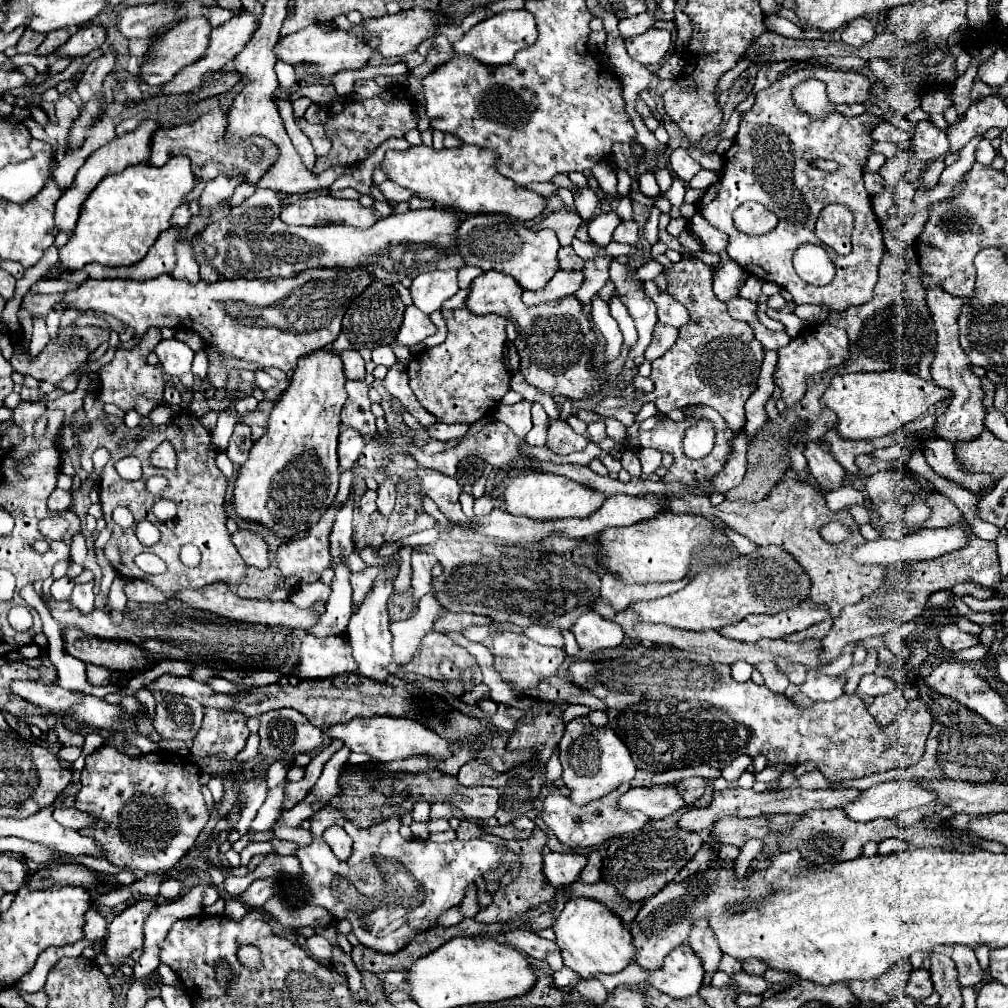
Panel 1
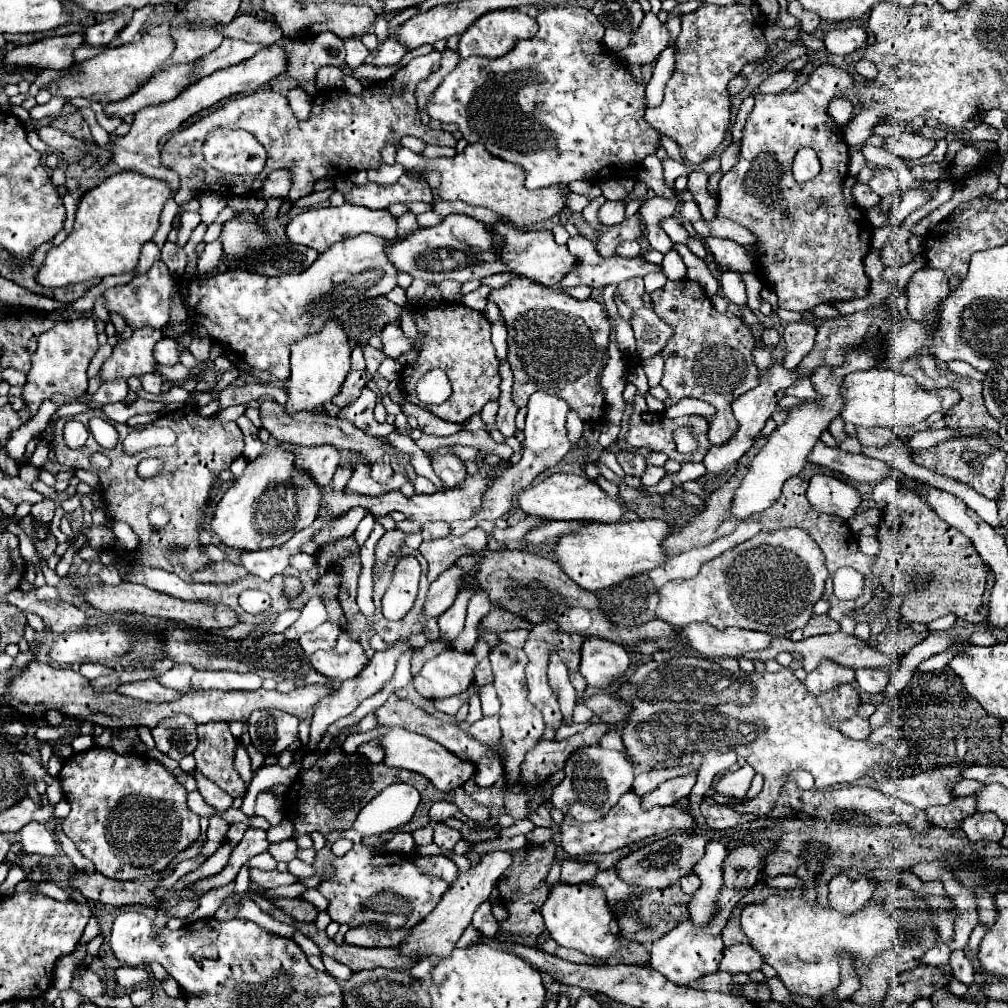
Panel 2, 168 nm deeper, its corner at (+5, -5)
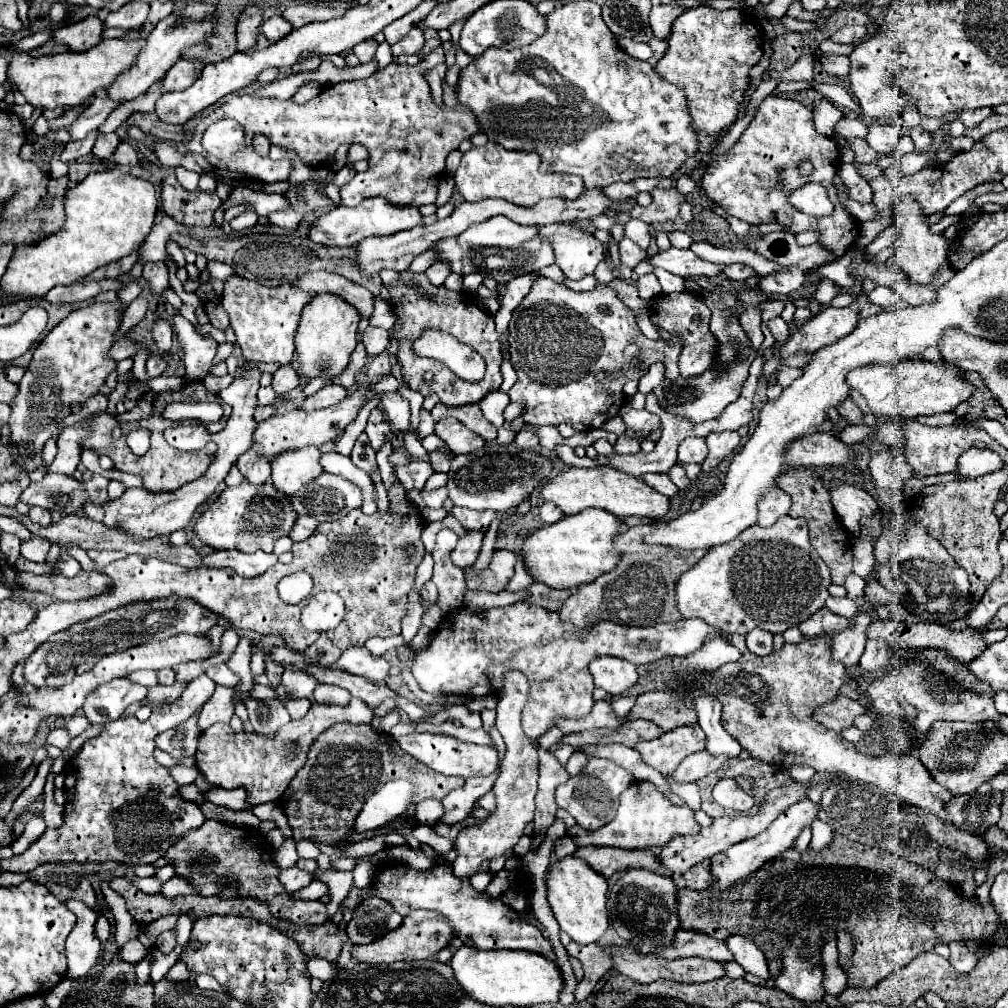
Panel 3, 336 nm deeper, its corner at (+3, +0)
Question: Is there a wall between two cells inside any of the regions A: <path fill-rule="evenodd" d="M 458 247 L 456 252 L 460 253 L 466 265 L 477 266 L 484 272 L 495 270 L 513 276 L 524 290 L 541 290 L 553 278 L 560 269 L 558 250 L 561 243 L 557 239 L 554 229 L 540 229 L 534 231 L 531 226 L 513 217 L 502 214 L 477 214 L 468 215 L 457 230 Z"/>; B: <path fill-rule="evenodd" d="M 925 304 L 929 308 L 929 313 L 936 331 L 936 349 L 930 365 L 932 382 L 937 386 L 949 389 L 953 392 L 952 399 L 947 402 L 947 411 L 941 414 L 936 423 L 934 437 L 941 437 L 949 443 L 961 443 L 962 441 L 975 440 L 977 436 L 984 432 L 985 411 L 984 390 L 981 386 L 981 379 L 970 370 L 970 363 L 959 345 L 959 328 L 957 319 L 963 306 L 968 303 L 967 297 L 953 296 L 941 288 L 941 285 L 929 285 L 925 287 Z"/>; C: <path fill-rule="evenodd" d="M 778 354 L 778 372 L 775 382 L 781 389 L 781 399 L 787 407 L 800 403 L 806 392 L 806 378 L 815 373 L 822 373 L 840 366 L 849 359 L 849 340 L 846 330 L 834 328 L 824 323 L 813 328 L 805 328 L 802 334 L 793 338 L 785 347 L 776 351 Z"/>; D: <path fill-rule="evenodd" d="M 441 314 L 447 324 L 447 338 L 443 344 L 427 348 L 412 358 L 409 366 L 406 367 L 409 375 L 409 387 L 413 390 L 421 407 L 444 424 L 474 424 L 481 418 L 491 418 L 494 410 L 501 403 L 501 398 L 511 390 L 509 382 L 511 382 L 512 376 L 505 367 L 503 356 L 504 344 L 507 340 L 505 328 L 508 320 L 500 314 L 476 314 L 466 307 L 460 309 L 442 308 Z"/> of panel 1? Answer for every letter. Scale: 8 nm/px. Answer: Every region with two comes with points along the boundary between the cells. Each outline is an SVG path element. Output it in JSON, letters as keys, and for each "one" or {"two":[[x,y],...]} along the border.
{"A":"one","B":"one","C":"one","D":"one"}

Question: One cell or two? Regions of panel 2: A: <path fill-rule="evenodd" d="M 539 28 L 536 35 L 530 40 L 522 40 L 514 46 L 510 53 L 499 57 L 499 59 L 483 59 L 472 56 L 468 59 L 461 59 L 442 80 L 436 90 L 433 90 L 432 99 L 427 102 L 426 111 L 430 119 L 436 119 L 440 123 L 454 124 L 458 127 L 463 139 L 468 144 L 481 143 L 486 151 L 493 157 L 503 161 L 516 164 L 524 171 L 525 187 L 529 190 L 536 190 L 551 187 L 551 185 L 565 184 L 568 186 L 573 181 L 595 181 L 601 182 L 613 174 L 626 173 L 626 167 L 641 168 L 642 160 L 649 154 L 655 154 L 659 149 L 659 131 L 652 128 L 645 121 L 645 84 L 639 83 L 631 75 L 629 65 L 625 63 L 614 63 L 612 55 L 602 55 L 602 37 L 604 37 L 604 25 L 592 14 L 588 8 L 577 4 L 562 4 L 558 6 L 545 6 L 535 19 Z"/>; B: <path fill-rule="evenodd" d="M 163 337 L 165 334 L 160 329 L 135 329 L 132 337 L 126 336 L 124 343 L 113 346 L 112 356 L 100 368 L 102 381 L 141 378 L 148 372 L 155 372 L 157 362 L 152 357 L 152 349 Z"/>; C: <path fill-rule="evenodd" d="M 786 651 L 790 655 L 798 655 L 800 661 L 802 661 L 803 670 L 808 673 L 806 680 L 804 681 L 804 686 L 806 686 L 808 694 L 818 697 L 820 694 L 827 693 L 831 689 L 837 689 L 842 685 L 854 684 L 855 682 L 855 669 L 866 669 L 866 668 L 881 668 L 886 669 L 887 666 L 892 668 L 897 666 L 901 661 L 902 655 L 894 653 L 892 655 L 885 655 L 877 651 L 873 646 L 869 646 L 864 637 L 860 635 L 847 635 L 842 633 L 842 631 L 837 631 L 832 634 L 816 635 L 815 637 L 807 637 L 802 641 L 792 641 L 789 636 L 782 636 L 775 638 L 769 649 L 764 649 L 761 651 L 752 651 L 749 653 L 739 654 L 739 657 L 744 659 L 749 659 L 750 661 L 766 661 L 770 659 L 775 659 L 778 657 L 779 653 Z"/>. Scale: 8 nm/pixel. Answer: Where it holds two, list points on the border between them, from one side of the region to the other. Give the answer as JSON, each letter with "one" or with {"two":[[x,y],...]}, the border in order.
{"A":"one","B":"one","C":{"two":[[854,670],[830,660],[823,660],[808,673]]}}

